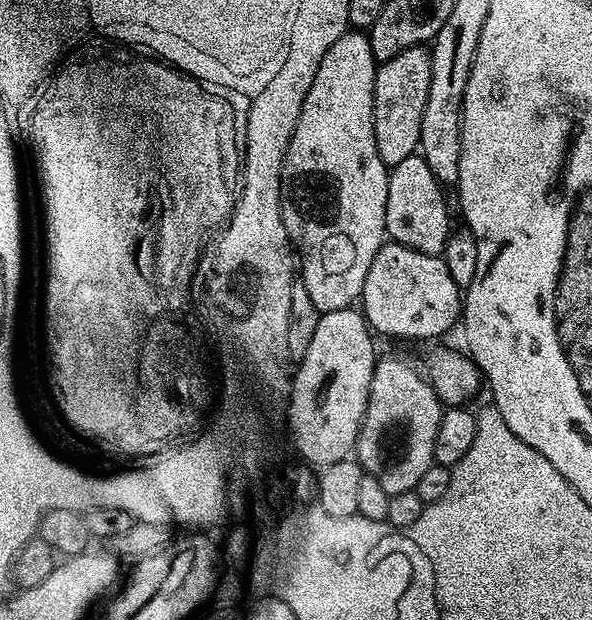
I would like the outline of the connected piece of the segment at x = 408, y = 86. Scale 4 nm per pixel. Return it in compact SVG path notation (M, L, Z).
M424 45L398 51L394 59L379 62L374 83L374 133L378 153L391 167L413 156L420 147L422 111L426 111L426 95L430 95L432 54Z

